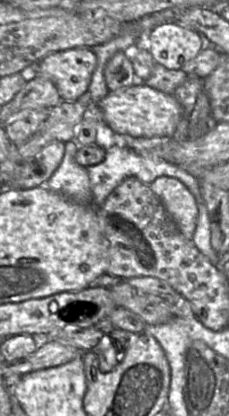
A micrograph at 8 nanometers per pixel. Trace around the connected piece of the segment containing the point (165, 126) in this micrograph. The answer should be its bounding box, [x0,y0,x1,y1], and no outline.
[98,82,183,137]

